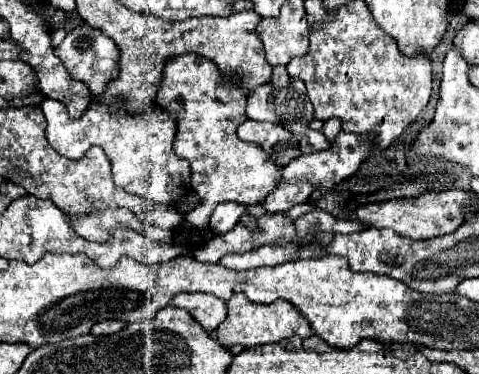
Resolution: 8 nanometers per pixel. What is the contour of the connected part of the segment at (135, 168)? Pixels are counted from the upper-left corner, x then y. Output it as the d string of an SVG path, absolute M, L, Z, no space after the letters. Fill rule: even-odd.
M45 99L41 103L41 109L47 119L47 141L59 155L79 159L87 153L87 149L99 145L111 159L113 181L117 187L123 187L133 195L169 205L175 205L177 199L189 191L191 171L187 161L177 157L173 151L175 121L173 117L169 117L169 113L165 115L163 109L155 109L147 115L129 117L123 113L111 113L103 105L91 101L87 111L77 121L69 119L65 105L53 99Z

